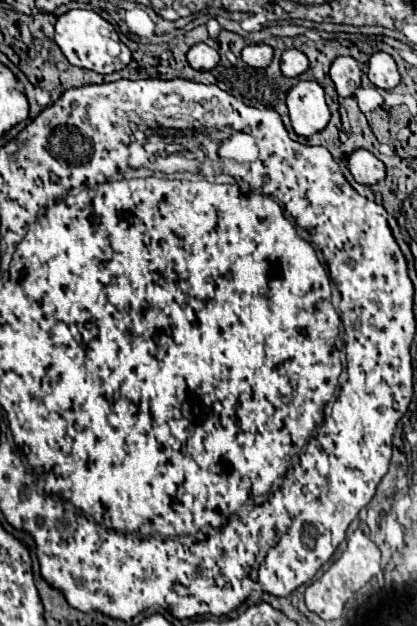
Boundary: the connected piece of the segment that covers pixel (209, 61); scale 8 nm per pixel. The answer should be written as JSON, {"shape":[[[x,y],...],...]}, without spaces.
{"shape":[[[198,43],[188,51],[188,63],[196,71],[210,71],[218,65],[218,61],[220,61],[220,55],[216,53],[216,49],[212,49],[204,43]]]}

